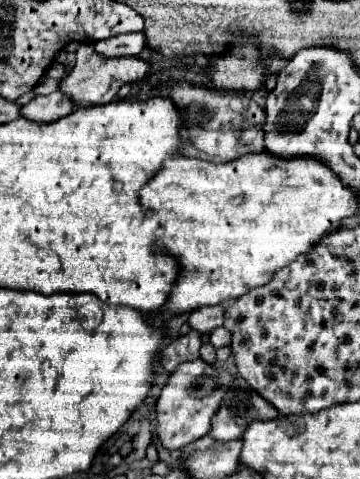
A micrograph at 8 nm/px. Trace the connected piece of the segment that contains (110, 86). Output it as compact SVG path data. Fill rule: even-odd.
M82 44L78 48L78 60L74 70L60 82L60 90L68 94L76 106L94 106L94 104L106 104L116 98L122 84L142 80L150 72L150 62L142 60L138 56L118 56L118 58L106 58L100 56L92 44Z

